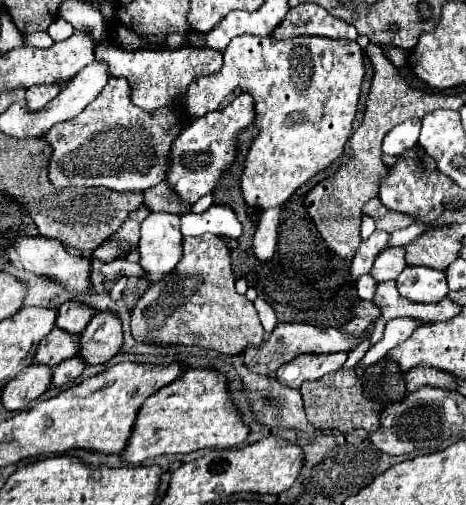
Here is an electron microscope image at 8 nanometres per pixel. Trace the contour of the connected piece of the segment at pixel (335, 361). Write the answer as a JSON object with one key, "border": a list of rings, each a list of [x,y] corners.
{"border":[[[346,352],[296,356],[294,360],[290,360],[290,364],[282,364],[282,368],[278,368],[276,378],[282,384],[298,388],[304,380],[316,380],[316,378],[320,378],[324,374],[340,370],[344,366],[346,358],[348,358]]]}

